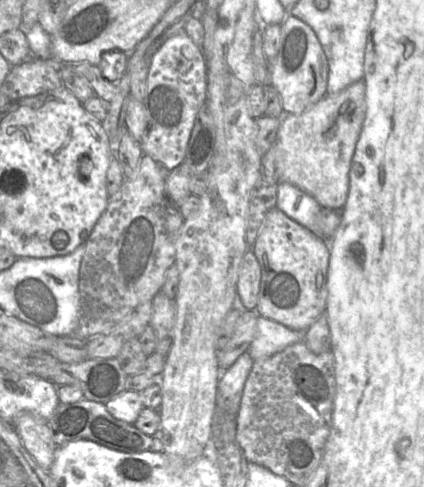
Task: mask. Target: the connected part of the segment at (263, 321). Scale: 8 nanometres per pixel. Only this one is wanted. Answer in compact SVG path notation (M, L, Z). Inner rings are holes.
M263 316L257 318L257 333L248 353L253 360L272 356L288 346L305 341L305 331L290 329Z

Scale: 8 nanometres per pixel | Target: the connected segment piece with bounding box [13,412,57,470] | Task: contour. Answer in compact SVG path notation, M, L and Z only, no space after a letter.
M25 412L15 419L13 426L29 454L43 469L49 470L57 446L52 440L47 422Z

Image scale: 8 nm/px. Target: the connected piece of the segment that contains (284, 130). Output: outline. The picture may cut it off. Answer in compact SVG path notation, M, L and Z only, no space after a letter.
M359 80L321 100L300 114L284 115L274 143L276 172L280 182L291 183L312 195L324 208L341 211L349 193L349 172L366 115L366 85Z

